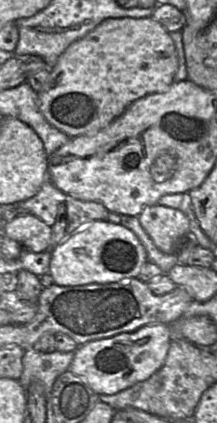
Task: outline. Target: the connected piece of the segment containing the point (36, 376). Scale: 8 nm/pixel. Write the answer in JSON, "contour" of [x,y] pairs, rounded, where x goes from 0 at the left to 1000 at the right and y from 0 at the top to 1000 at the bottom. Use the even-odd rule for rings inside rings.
{"contour":[[[157,820],[124,825],[101,846],[106,877],[83,901],[115,922],[138,903],[189,903],[217,953],[235,946],[235,922],[258,891],[318,875],[336,844],[341,832],[203,835]]]}

